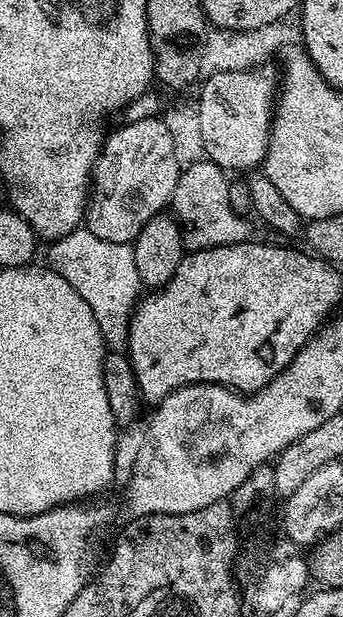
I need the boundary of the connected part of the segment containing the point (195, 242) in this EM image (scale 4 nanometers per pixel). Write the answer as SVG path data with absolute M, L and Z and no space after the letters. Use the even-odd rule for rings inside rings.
M214 160L195 161L184 168L177 179L170 199L173 216L183 230L183 244L188 250L212 249L218 245L241 245L248 240L251 229L243 217L235 214L231 206L231 193L227 190L227 177L214 165Z

